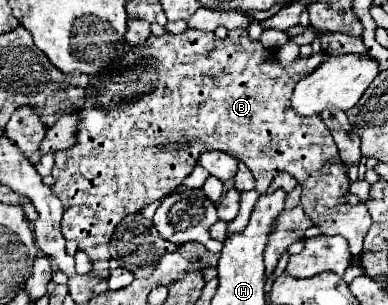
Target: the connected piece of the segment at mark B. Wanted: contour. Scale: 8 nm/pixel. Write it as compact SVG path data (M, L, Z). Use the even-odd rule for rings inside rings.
M236 28L236 30L230 30L226 38L216 38L212 32L200 32L200 30L184 30L182 34L174 36L174 34L164 34L164 36L154 36L150 34L148 40L142 44L142 46L132 46L120 60L116 60L116 64L108 64L108 68L96 72L94 76L90 76L90 84L86 88L86 106L78 112L78 126L76 126L76 144L72 150L64 150L64 152L56 152L54 154L54 170L52 170L52 176L56 180L52 192L60 198L62 206L64 206L64 218L62 218L62 234L68 238L68 240L76 240L78 242L78 250L86 252L90 262L92 262L92 270L90 274L96 276L96 278L108 278L110 276L110 270L106 264L98 264L98 262L104 262L104 260L110 260L110 252L108 252L108 244L110 244L110 238L112 238L112 232L116 228L116 224L128 216L128 214L134 214L134 212L140 212L144 206L152 204L154 200L160 200L164 198L166 194L170 194L176 186L182 184L182 180L194 170L194 166L198 164L198 158L208 152L208 150L220 150L220 152L226 152L234 158L238 158L240 162L244 162L254 178L256 178L256 190L262 194L268 190L270 182L276 178L278 172L288 172L292 174L298 184L302 186L302 208L306 212L306 216L312 220L314 226L324 226L324 234L326 236L344 236L348 240L348 248L350 248L350 254L352 256L360 256L362 252L362 242L364 242L364 236L368 234L370 230L370 224L372 224L372 218L370 218L370 212L366 210L366 206L362 203L357 205L346 204L344 202L344 196L350 192L350 180L348 180L348 174L344 170L344 164L338 156L338 148L328 132L328 128L324 128L324 122L320 120L320 116L300 116L292 110L290 106L290 98L292 98L292 90L296 86L296 82L302 78L302 76L308 76L308 72L314 72L320 64L324 64L324 52L318 52L318 54L312 54L308 58L296 58L288 68L280 66L278 64L278 58L276 58L276 50L272 48L264 48L258 40L250 40L248 36L248 30L246 28ZM130 90L146 90L146 94L138 94L138 96L130 96L132 92ZM118 94L124 94L124 96L130 96L130 100L118 100Z

